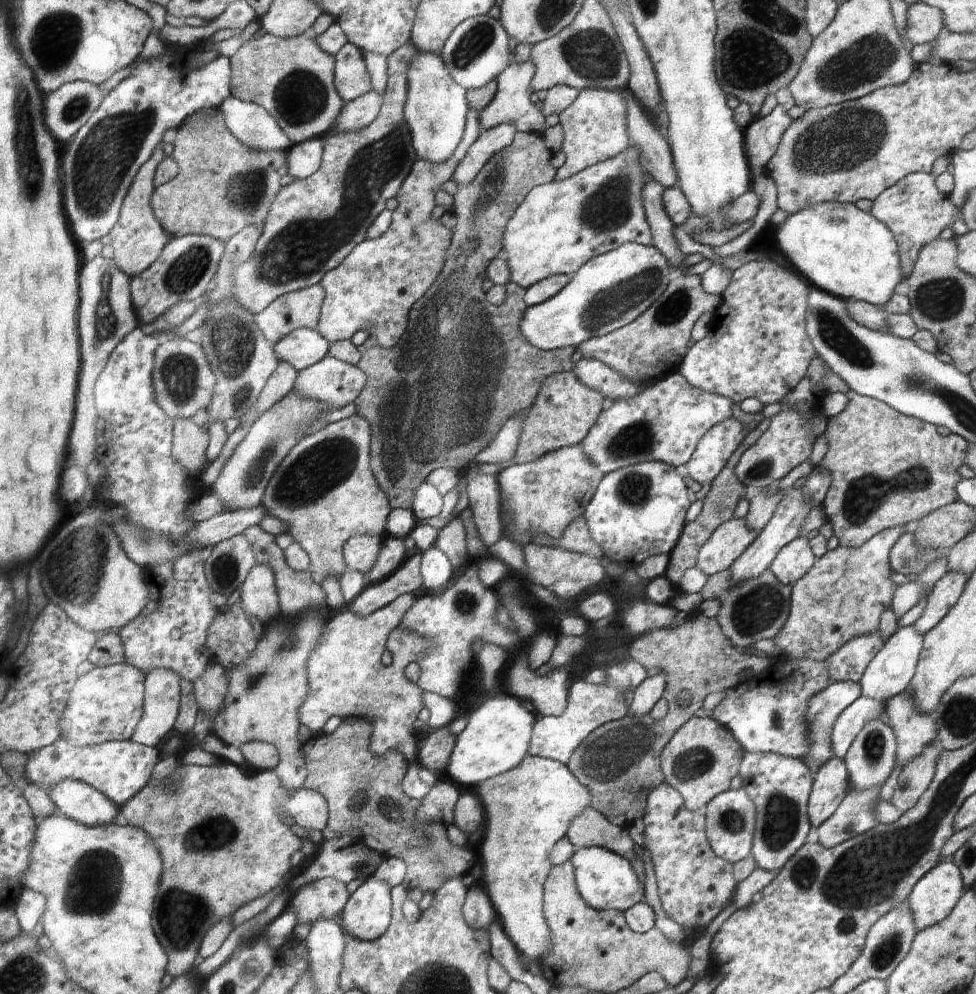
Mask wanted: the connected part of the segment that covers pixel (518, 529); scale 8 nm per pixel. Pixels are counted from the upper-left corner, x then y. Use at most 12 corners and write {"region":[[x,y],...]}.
{"region":[[580,444],[496,474],[512,536],[558,540],[604,476]]}

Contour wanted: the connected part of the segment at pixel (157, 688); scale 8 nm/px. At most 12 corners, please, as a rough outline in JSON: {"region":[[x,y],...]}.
{"region":[[156,668],[147,675],[145,715],[133,740],[160,747],[175,730],[182,678]]}

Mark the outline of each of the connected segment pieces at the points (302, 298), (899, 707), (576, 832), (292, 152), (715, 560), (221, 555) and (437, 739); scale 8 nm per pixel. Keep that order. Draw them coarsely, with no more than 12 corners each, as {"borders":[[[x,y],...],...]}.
{"borders":[[[320,283],[278,296],[256,324],[276,344],[320,322]],[[913,692],[886,704],[904,768],[937,738],[931,714],[913,709]],[[592,805],[573,820],[567,837],[576,849],[607,848],[636,858],[629,831]],[[323,139],[292,145],[289,172],[308,178],[320,165]],[[732,518],[710,536],[696,568],[708,576],[732,567],[759,532]],[[246,536],[220,542],[206,562],[212,590],[240,591],[256,560]],[[450,727],[437,728],[420,748],[420,765],[445,772],[456,737]]]}

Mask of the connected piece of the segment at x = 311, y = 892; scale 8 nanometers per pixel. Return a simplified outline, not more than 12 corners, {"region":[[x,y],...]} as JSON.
{"region":[[332,877],[296,891],[288,910],[310,928],[335,920],[350,898]]}

